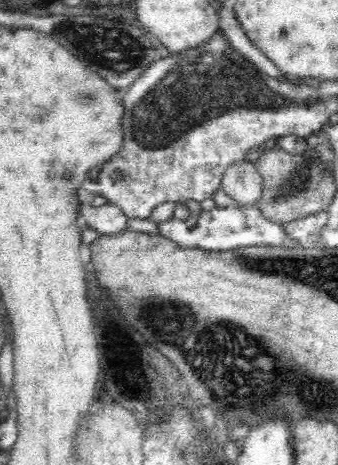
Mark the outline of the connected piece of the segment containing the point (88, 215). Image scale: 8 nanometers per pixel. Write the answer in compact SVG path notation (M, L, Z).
M80 193L79 198L79 221L82 225L91 227L100 235L119 233L127 228L128 217L123 210L111 203L99 207L91 206L91 198L85 193Z

